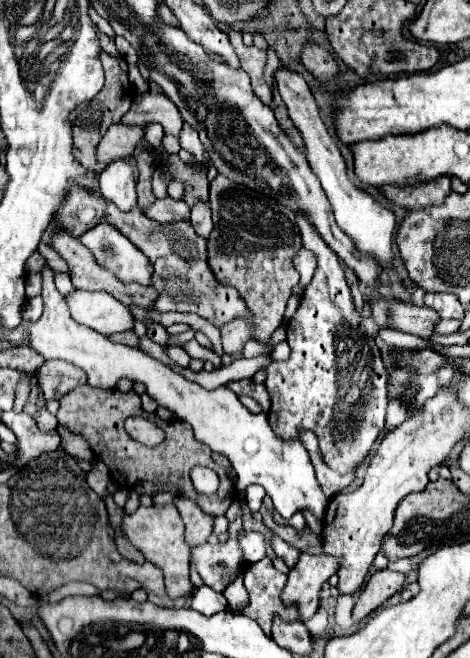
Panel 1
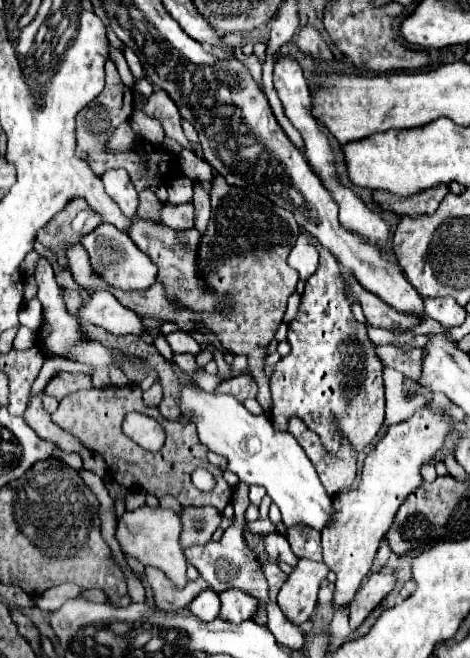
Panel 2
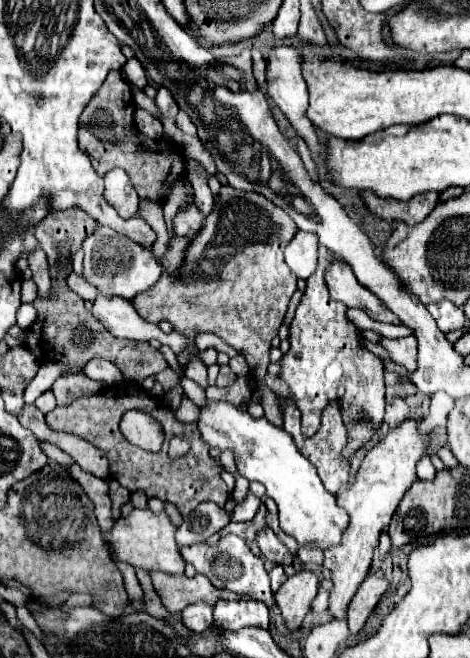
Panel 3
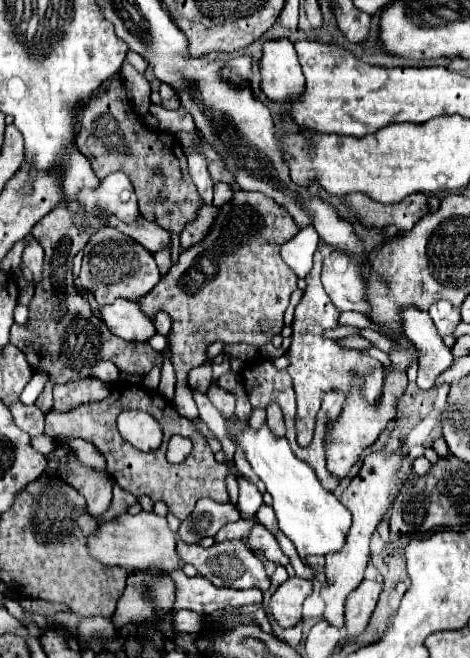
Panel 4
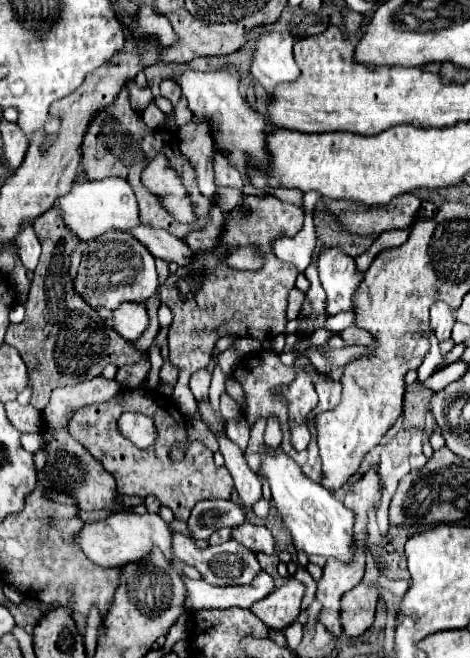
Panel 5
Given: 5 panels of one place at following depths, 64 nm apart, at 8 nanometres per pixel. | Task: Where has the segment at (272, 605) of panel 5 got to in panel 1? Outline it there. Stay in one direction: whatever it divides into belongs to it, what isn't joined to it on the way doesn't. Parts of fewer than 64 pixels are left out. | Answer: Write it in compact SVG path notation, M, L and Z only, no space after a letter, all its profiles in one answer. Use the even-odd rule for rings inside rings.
M302 552L298 564L288 574L288 582L282 594L284 604L296 602L300 618L304 622L312 618L320 606L322 584L328 582L328 578L338 572L338 566L340 560L336 560L336 556L328 556L326 552L320 554Z

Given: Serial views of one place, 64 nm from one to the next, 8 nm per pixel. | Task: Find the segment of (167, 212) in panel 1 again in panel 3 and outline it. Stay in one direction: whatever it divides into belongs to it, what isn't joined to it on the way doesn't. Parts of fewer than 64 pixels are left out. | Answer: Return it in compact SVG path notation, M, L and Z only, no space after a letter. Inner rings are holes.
M194 204L186 206L184 210L178 210L178 214L172 218L172 228L178 236L196 236L196 232L202 228L202 214Z

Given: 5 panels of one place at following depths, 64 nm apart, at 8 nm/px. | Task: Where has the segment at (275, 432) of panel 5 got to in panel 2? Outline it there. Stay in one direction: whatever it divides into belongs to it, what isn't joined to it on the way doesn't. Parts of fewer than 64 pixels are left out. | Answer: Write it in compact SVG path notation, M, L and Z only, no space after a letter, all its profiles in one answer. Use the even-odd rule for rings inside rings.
M216 176L212 180L212 188L210 188L210 200L212 200L212 218L208 224L208 230L204 232L202 240L200 240L200 252L198 252L198 268L200 274L204 276L204 280L208 282L208 286L216 292L230 292L236 298L236 308L230 310L228 314L198 314L198 312L190 312L184 310L180 306L174 306L168 298L164 298L164 286L162 284L154 284L148 290L136 290L136 292L120 292L118 288L112 288L110 284L104 286L104 278L96 276L96 272L92 272L90 260L88 260L88 252L84 252L82 244L68 244L66 248L66 258L68 258L69 269L74 274L76 284L80 284L86 290L110 290L126 308L142 314L142 316L154 316L154 318L166 318L176 322L184 332L192 332L196 324L204 324L210 330L214 330L214 334L218 336L218 340L224 344L224 348L232 354L246 354L248 356L248 364L250 364L250 374L256 378L258 382L258 402L262 404L264 412L270 414L272 408L272 398L270 398L270 388L268 388L268 378L262 374L264 368L264 356L266 356L266 346L270 344L270 340L274 338L284 310L286 310L286 300L290 298L290 294L296 290L298 284L298 272L294 268L288 266L288 254L292 250L292 246L296 244L296 238L300 234L300 226L296 224L296 218L292 216L292 212L274 206L268 202L268 198L256 194L256 192L248 192L244 188L232 188L230 184L226 184L224 176Z

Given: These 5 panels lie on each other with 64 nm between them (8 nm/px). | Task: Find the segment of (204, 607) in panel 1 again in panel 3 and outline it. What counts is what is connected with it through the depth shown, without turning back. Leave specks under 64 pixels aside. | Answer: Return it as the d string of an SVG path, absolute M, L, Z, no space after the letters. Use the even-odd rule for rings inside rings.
M200 602L184 608L180 616L182 616L182 622L188 624L188 628L192 628L195 633L202 633L212 626L212 612L214 612L212 604Z

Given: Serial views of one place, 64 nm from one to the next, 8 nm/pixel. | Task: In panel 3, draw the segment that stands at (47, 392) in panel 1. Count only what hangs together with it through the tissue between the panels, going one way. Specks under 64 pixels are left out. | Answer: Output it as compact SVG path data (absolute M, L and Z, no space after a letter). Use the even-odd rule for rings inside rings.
M68 374L68 376L60 376L54 384L52 384L52 392L58 400L58 406L62 404L70 404L72 400L76 400L78 396L82 394L94 394L98 390L102 390L104 384L96 382L96 380L90 380L88 376L84 374Z

